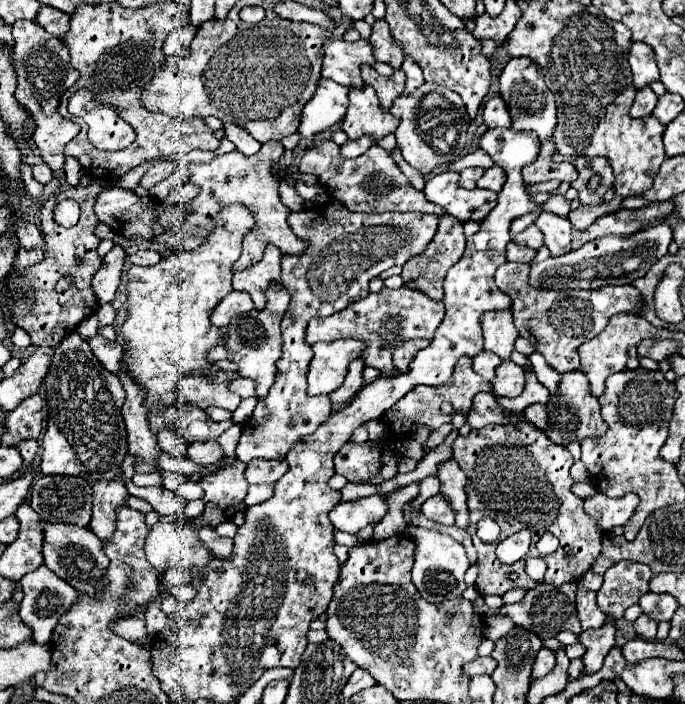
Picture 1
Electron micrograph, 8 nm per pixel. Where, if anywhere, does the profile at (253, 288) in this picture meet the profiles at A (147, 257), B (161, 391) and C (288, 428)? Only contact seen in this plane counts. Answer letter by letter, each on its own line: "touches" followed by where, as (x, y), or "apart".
A: apart
B: touches (231, 281)
C: touches (280, 270)

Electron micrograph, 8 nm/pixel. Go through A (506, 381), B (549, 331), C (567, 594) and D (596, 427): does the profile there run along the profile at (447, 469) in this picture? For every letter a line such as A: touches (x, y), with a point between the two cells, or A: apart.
A: apart
B: apart
C: apart
D: apart

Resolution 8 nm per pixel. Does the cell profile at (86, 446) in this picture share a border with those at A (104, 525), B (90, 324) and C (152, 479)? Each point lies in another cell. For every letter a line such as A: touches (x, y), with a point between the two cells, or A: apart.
A: touches (115, 479)
B: touches (80, 336)
C: touches (144, 486)

